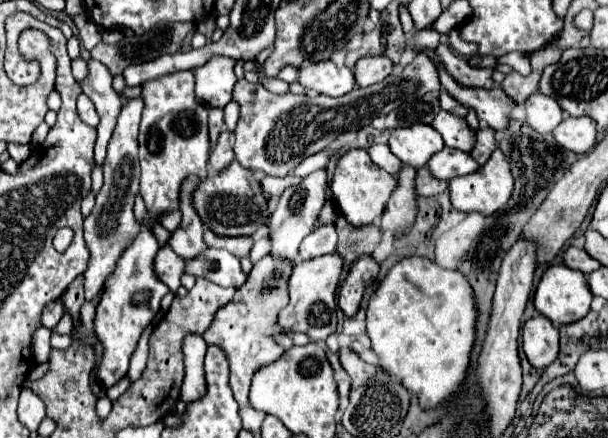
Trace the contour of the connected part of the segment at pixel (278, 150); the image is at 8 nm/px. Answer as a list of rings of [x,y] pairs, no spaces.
[[[415,55],[413,63],[409,63],[399,77],[389,75],[387,79],[383,79],[377,85],[371,85],[367,89],[353,89],[351,93],[341,95],[341,97],[327,97],[327,95],[307,97],[307,95],[293,95],[291,91],[283,93],[283,95],[277,95],[277,93],[267,91],[261,83],[253,85],[247,79],[239,79],[235,83],[235,89],[233,89],[233,99],[241,105],[241,117],[239,117],[239,123],[235,127],[233,151],[235,151],[237,161],[243,167],[253,169],[253,171],[265,171],[267,175],[275,175],[275,177],[285,177],[305,157],[315,155],[317,151],[329,147],[339,135],[347,133],[349,127],[351,127],[351,131],[361,129],[365,125],[365,111],[367,111],[367,121],[371,121],[377,115],[385,113],[385,109],[389,113],[391,109],[399,107],[401,101],[405,101],[407,97],[419,97],[419,95],[425,95],[425,93],[431,93],[431,91],[439,91],[439,87],[441,87],[439,71],[435,67],[435,61],[427,59],[427,55]]]

